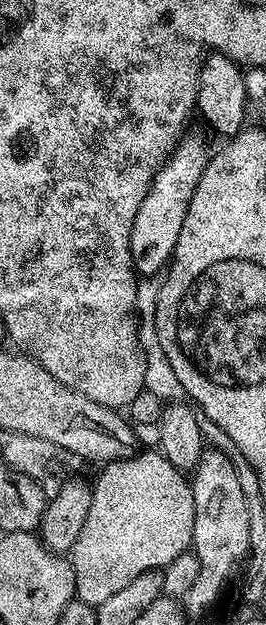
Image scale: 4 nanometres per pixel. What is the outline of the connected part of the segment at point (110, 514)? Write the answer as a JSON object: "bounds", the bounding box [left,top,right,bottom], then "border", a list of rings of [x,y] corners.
{"bounds":[71,452,195,607],"border":[[[138,452],[132,458],[106,462],[101,475],[92,483],[91,508],[71,551],[75,572],[76,601],[96,607],[115,592],[120,592],[135,576],[148,570],[161,570],[175,556],[186,553],[193,544],[195,504],[190,479],[174,468],[160,452]]]}

